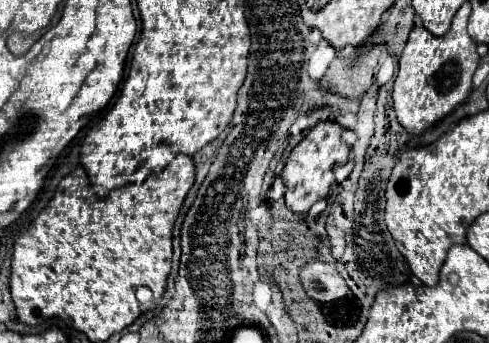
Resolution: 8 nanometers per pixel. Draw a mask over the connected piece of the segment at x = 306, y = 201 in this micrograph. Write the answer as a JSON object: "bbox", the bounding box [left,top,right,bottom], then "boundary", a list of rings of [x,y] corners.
{"bbox":[281,119,349,213],"boundary":[[[331,119],[319,121],[315,127],[309,129],[307,137],[289,153],[287,163],[281,171],[281,177],[287,187],[285,203],[291,211],[307,213],[315,201],[327,197],[327,191],[329,191],[331,183],[335,181],[333,167],[343,165],[349,157],[349,145],[341,137],[343,131],[345,131],[345,127],[341,127],[337,121],[331,121]]]}

